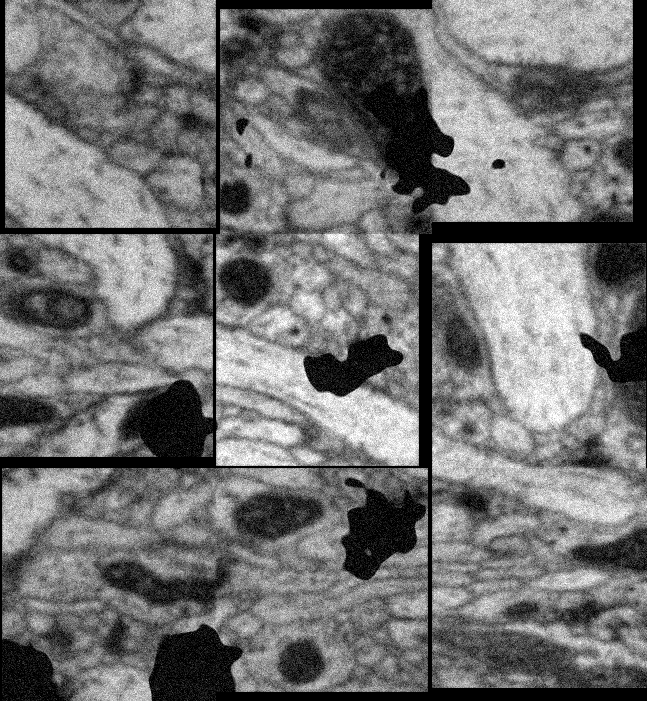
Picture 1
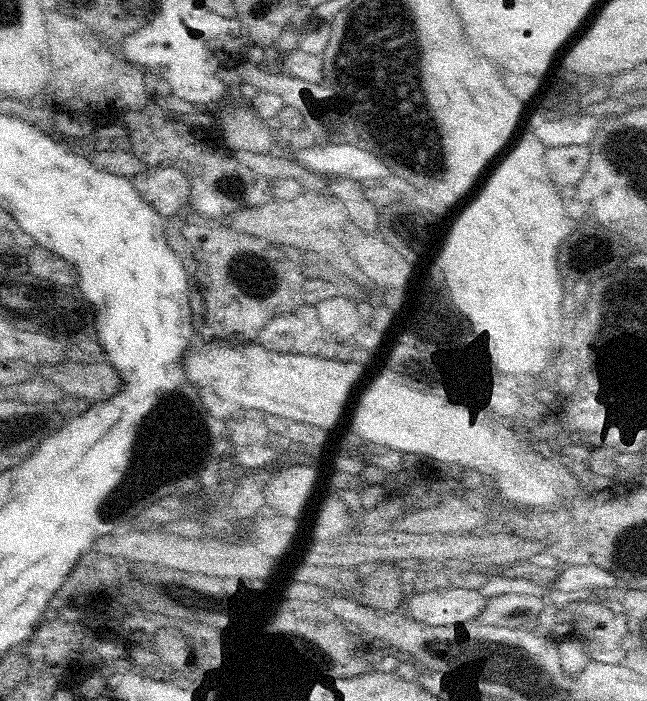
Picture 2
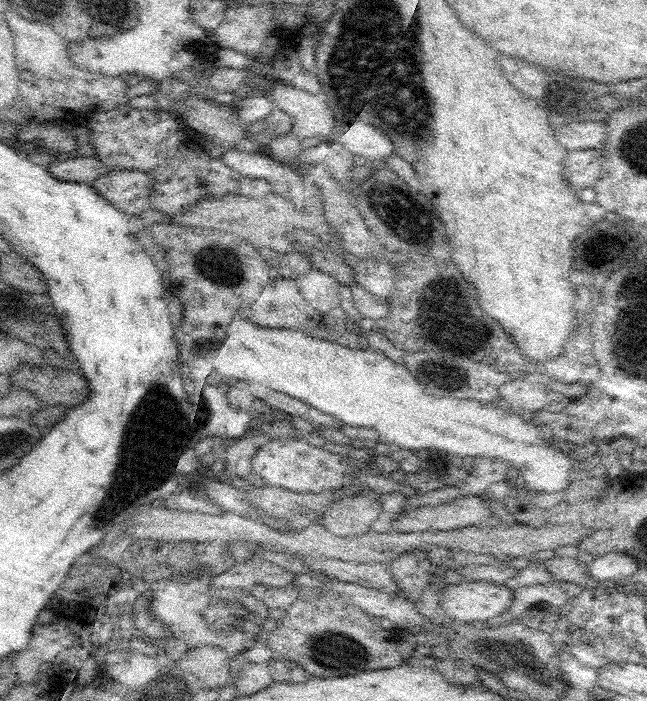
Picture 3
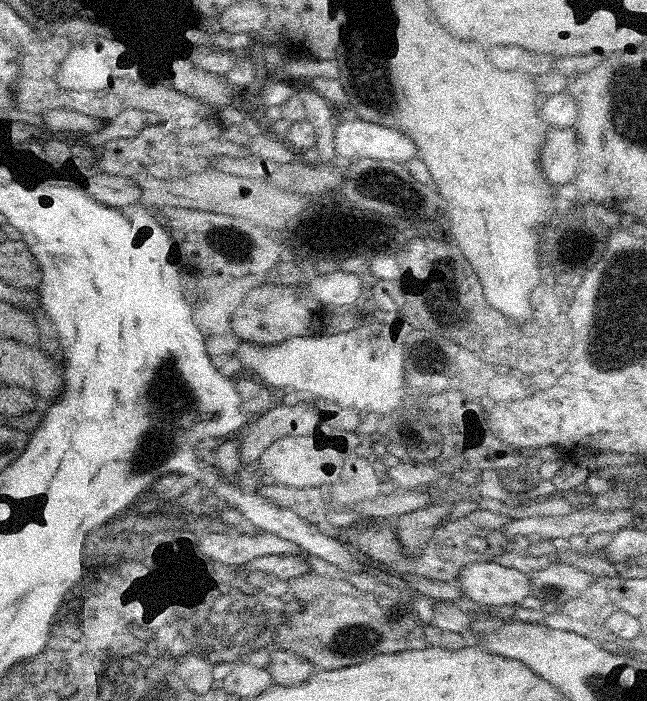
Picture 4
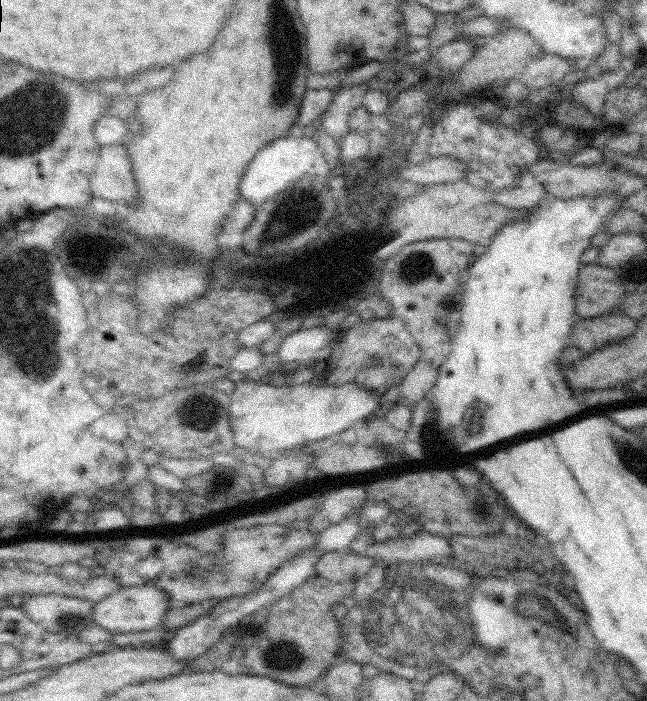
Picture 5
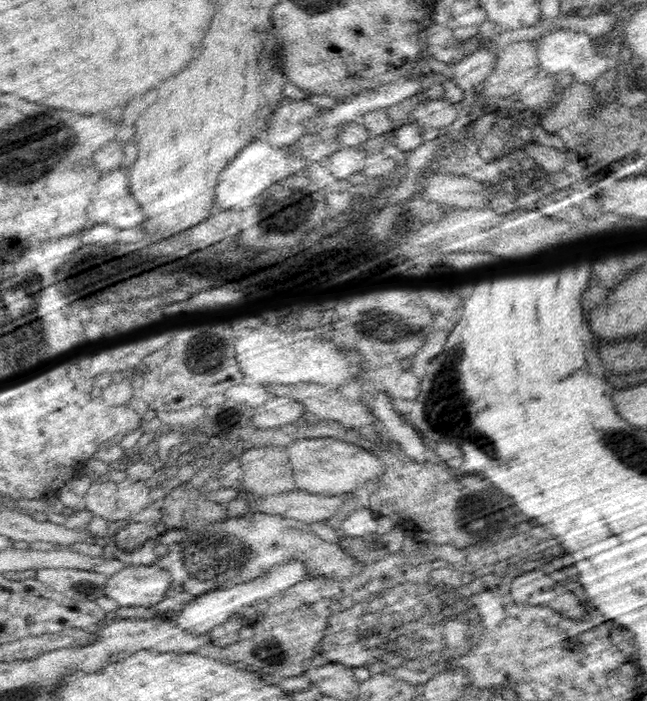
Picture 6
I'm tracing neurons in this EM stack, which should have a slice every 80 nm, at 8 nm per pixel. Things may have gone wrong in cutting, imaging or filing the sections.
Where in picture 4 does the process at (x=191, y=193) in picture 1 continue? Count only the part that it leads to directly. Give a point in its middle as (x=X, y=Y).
(x=116, y=191)

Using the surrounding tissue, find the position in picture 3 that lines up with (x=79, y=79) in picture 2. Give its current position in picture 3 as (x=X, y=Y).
(x=50, y=92)

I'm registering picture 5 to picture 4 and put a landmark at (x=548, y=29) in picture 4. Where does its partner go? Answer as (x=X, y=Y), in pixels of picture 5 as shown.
(x=116, y=52)

